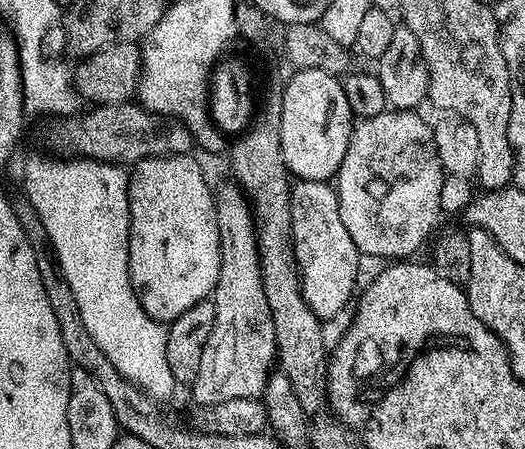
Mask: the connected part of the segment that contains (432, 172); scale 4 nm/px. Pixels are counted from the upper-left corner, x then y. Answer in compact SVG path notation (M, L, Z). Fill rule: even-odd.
M387 110L363 119L359 123L362 125L359 128L357 125L350 133L344 162L338 168L336 191L340 219L363 257L413 257L410 255L429 238L430 231L438 224L438 212L443 211L444 169L436 150L431 121L426 121L422 114L418 110Z

